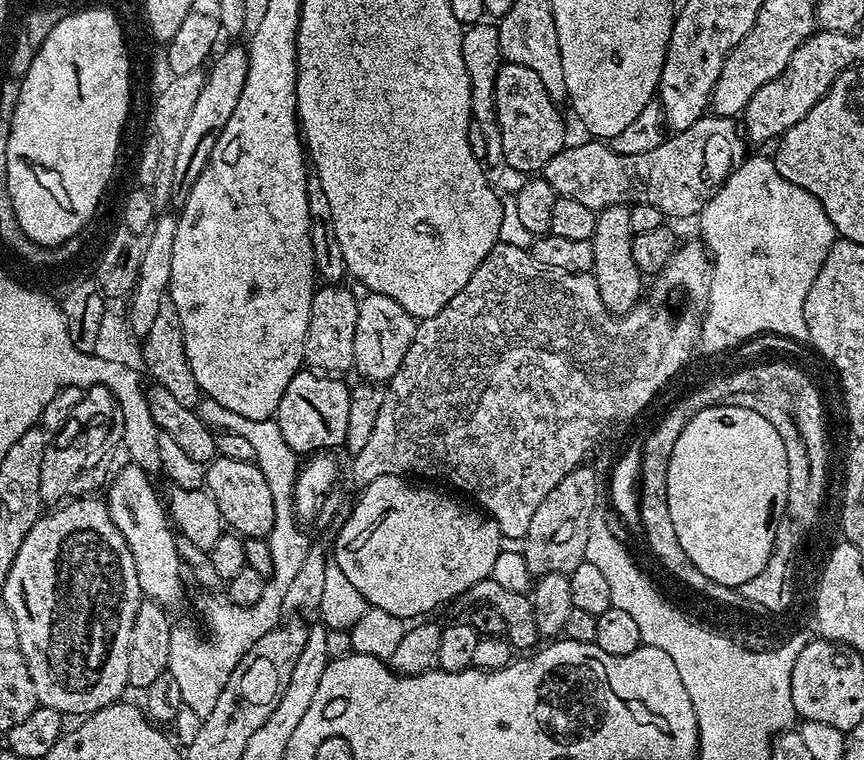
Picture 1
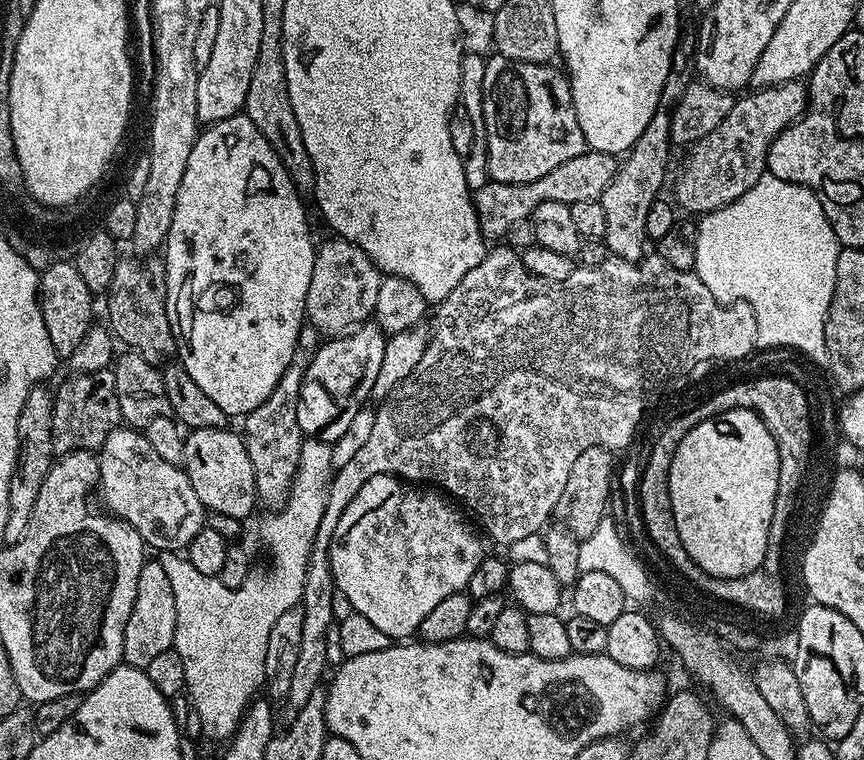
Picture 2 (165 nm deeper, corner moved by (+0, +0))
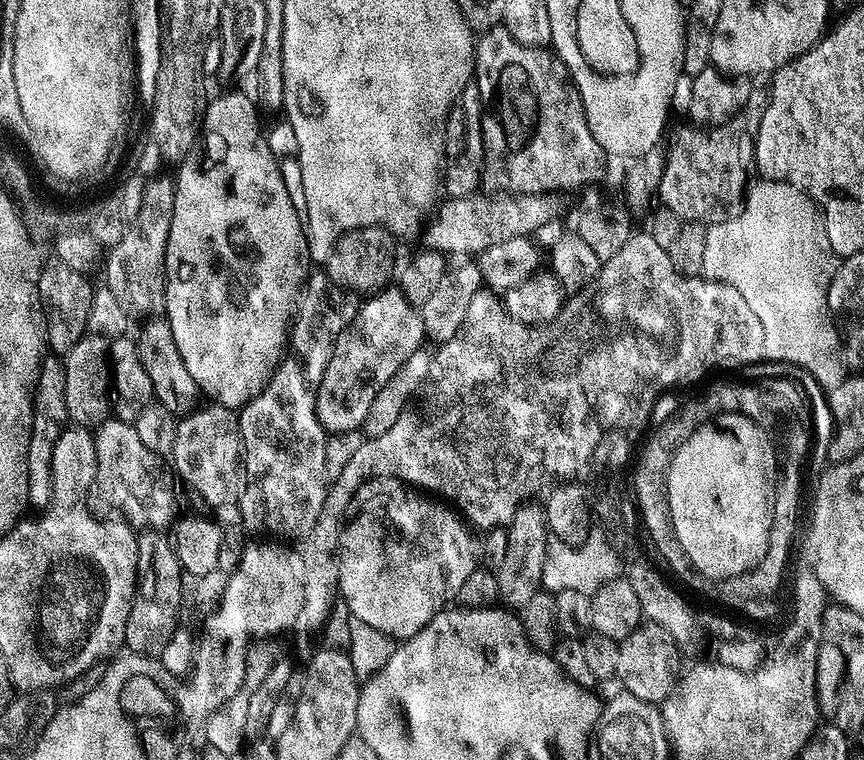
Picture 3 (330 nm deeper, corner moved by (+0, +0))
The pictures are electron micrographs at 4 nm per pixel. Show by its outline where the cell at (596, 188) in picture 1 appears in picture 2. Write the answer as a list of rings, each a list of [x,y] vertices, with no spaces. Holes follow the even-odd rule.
[[[585,150],[576,158],[570,158],[568,162],[562,162],[548,174],[542,174],[540,178],[525,184],[503,184],[497,180],[489,180],[474,192],[476,205],[476,217],[480,223],[480,232],[485,238],[492,236],[504,236],[519,220],[527,221],[532,211],[538,206],[538,202],[549,200],[550,202],[562,202],[572,205],[579,200],[599,197],[606,190],[607,184],[615,175],[618,164],[611,152],[594,152]]]

